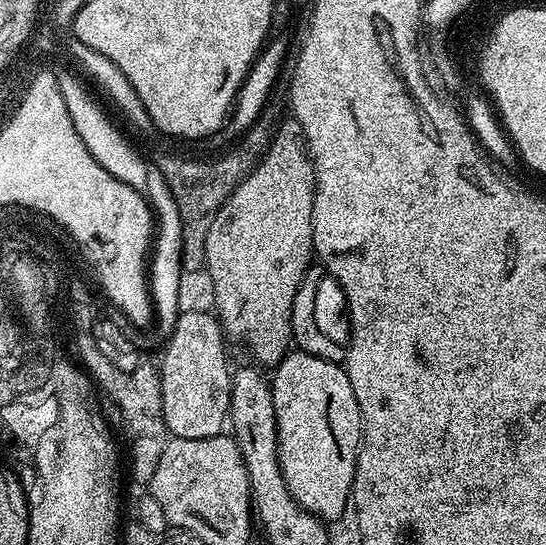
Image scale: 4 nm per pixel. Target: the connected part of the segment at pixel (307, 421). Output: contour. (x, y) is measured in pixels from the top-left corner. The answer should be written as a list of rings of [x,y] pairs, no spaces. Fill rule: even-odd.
[[[298,351],[288,352],[287,356],[274,366],[270,383],[273,407],[277,415],[281,475],[285,475],[291,497],[298,505],[320,521],[332,523],[331,521],[337,520],[346,509],[348,512],[363,432],[357,395],[353,395],[353,383],[349,383],[347,370],[340,362],[317,359],[317,355]]]

